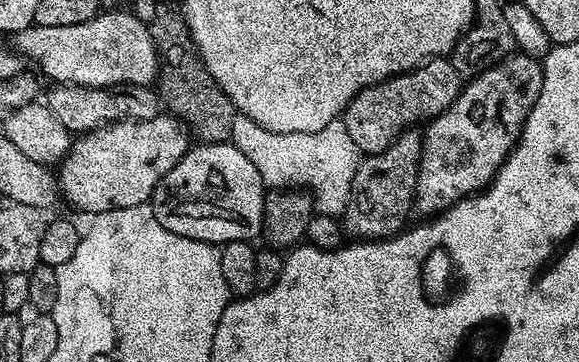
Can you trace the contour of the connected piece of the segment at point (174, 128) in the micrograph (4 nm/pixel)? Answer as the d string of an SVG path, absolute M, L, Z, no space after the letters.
M160 112L152 120L123 118L106 126L79 133L56 170L58 187L66 198L87 216L116 208L145 206L156 184L186 155L192 145L185 122L169 112Z

